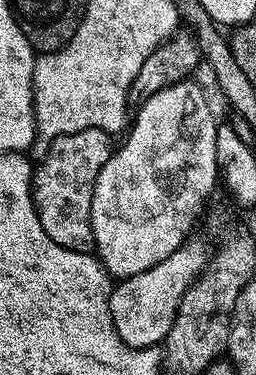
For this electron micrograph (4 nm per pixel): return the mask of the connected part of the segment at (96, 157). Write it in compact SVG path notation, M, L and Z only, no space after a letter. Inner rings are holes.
M82 129L78 133L63 135L48 144L41 154L45 155L41 157L40 164L35 164L32 172L32 200L42 221L42 229L46 229L46 237L50 237L54 245L87 255L95 252L90 209L98 173L102 173L102 165L110 161L114 150L112 139L113 136L102 129Z

